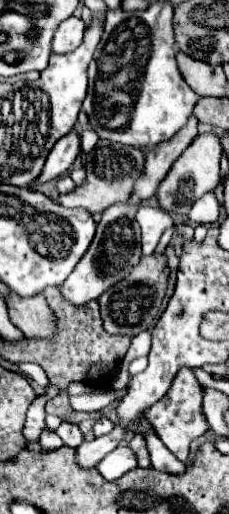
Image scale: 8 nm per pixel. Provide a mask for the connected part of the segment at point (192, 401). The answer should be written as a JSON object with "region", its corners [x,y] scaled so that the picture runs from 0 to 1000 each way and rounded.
{"region":[[[795,714],[777,722],[777,730],[751,741],[751,753],[734,757],[734,765],[672,784],[664,792],[646,792],[629,800],[629,811],[655,819],[655,827],[672,831],[681,846],[707,854],[707,862],[786,893],[812,901],[821,893],[821,877],[830,877],[830,858],[856,854],[873,842],[865,839],[908,839],[917,827],[882,804],[882,753],[847,733],[847,722],[830,714]]]}

